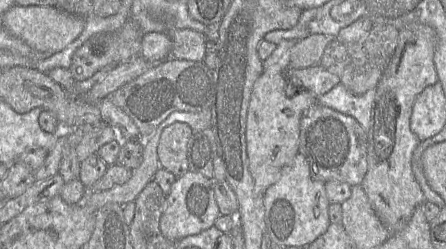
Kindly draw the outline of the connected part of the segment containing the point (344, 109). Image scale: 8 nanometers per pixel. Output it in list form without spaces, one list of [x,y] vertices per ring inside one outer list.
[[[339,83],[330,91],[320,96],[318,98],[318,103],[324,107],[329,107],[331,109],[334,109],[335,111],[353,117],[362,126],[363,130],[367,133],[368,140],[368,131],[371,126],[372,108],[375,94],[376,87],[368,90],[364,94],[356,95],[350,92],[344,85]]]

